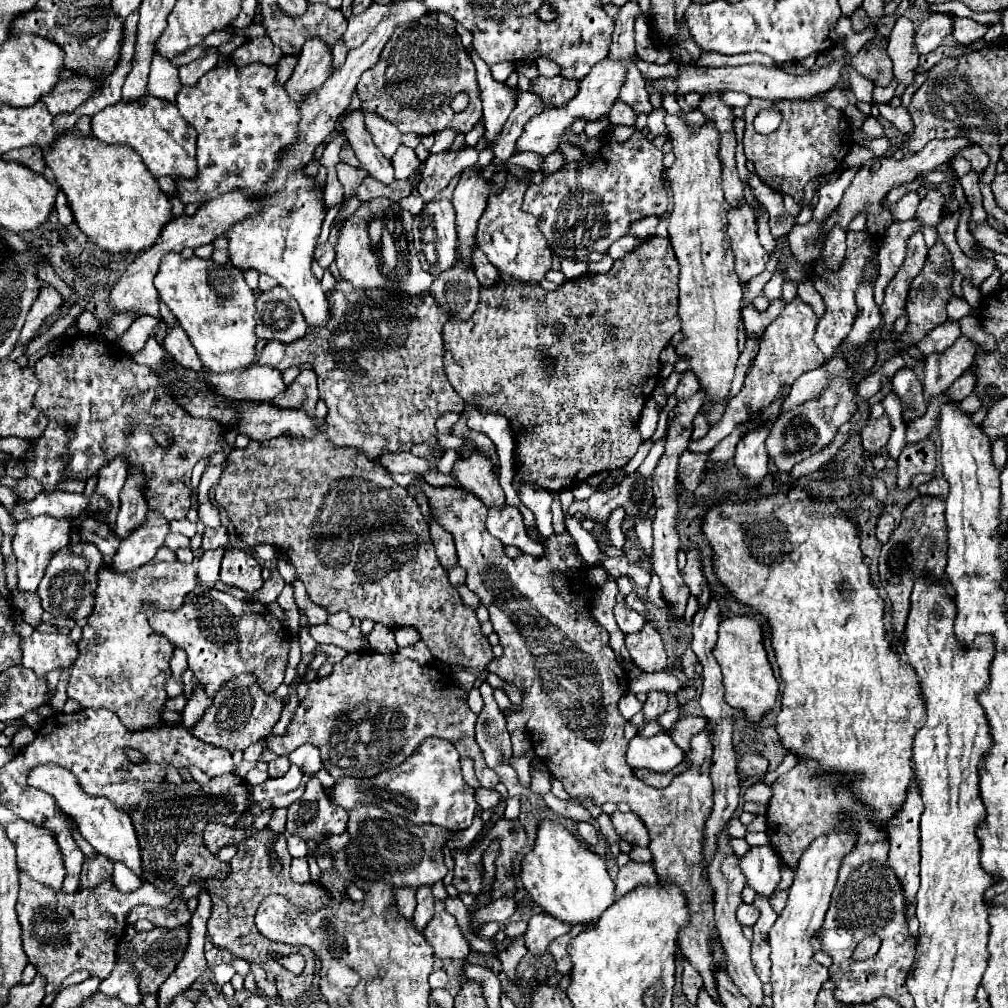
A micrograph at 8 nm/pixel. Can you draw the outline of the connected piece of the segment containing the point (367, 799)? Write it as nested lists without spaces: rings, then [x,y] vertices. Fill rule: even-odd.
[[[429,737],[427,741],[423,741],[423,745],[419,745],[403,765],[369,779],[341,777],[325,793],[335,807],[341,807],[345,811],[355,809],[357,805],[379,805],[389,813],[417,825],[431,823],[447,827],[451,831],[467,829],[473,821],[477,807],[473,789],[463,781],[459,753],[455,745],[437,737]]]

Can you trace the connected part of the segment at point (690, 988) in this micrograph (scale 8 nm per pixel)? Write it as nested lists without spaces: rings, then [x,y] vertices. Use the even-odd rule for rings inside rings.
[[[681,957],[681,965],[683,965],[683,993],[691,1003],[695,1003],[697,993],[703,987],[703,979],[697,973],[697,969],[685,957]]]

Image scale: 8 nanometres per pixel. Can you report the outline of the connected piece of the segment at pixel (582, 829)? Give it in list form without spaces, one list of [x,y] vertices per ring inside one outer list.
[[[577,823],[577,831],[579,831],[579,837],[585,845],[589,845],[589,847],[597,845],[597,841],[599,841],[597,829],[591,823]]]

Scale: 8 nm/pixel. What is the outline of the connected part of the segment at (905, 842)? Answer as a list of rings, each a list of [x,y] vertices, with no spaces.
[[[915,783],[907,789],[907,799],[899,815],[889,825],[889,865],[901,883],[907,907],[915,901],[919,889],[919,817],[923,813],[919,789]]]

